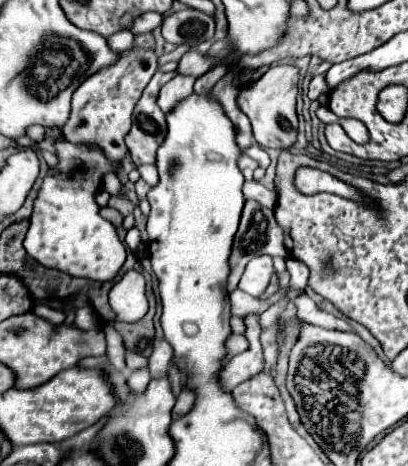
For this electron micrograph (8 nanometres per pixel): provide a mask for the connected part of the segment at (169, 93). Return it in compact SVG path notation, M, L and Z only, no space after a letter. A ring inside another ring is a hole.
M175 76L173 80L169 80L163 88L161 88L161 92L159 92L159 100L157 100L157 104L159 104L159 108L165 112L165 114L169 114L181 100L185 100L187 96L191 96L191 92L193 92L193 82L195 80L191 80L191 76Z

